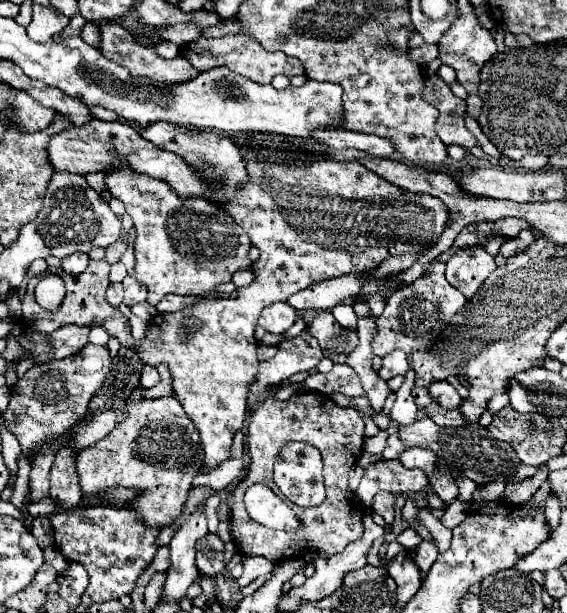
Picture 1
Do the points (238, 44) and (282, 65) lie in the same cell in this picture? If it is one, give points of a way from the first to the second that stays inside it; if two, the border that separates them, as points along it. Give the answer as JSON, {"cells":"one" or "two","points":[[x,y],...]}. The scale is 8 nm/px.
{"cells":"one","points":[[281,64]]}

